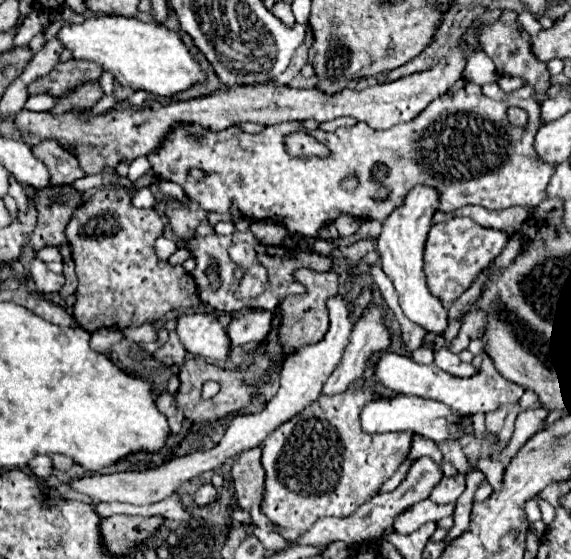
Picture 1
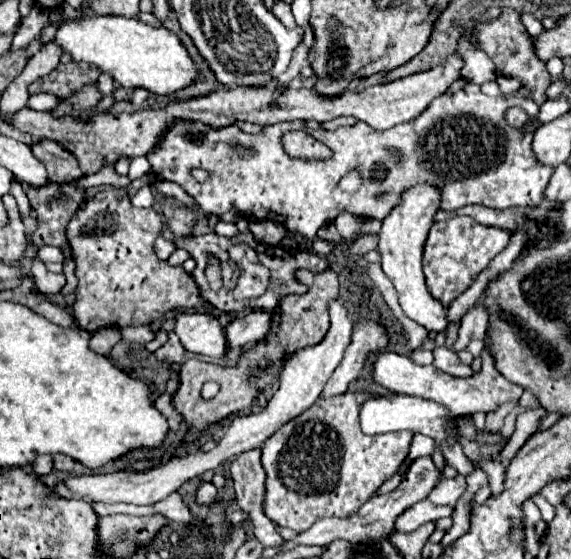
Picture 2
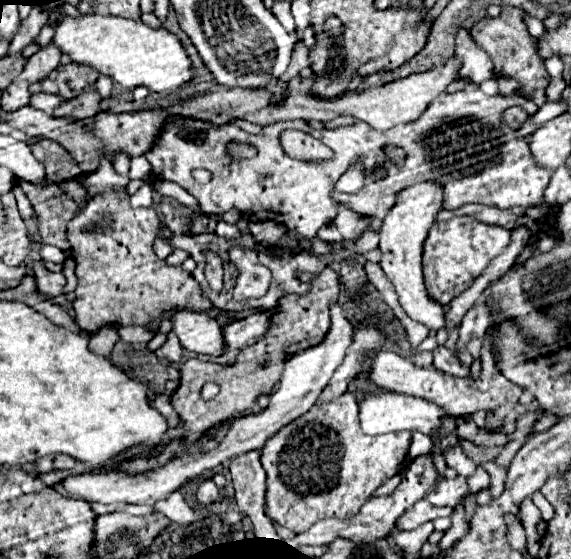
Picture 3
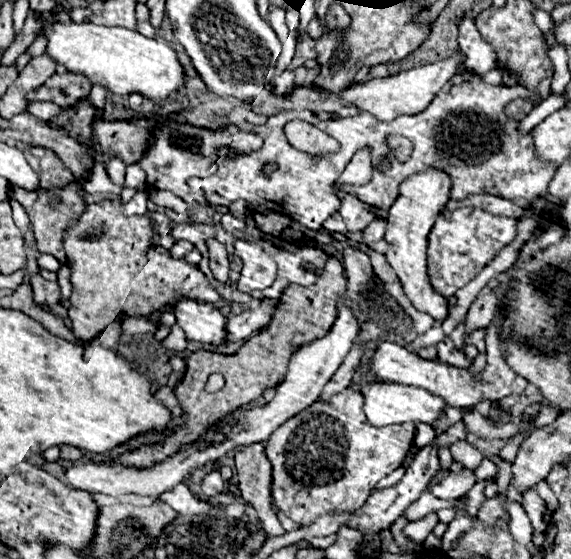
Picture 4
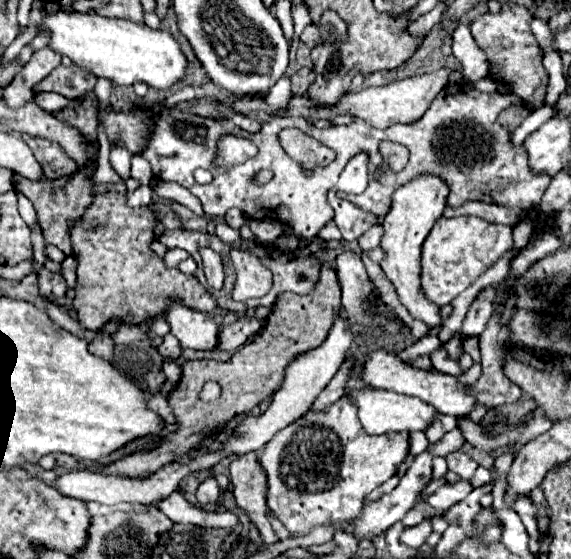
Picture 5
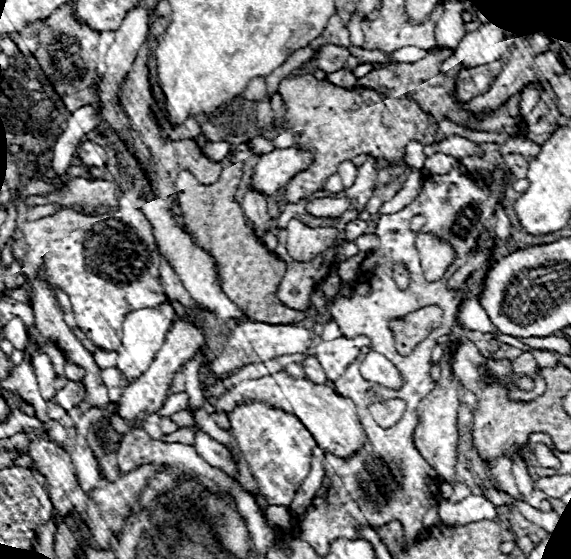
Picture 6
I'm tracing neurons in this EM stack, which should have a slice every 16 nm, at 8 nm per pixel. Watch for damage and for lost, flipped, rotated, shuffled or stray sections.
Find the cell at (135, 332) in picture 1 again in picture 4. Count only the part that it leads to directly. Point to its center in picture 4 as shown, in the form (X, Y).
(131, 325)

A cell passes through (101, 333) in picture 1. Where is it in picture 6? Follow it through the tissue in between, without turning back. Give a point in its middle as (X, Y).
(257, 90)

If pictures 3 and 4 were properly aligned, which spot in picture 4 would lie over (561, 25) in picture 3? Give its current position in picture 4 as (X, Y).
(566, 16)

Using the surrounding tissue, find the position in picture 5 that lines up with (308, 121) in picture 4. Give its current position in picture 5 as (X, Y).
(303, 130)

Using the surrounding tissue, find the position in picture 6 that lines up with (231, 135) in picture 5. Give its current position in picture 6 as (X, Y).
(449, 260)

